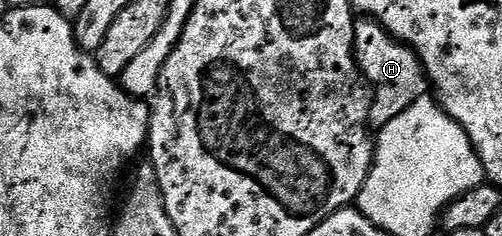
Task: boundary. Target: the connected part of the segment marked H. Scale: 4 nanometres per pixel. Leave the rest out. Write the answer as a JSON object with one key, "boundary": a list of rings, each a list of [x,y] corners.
{"boundary":[[[358,16],[354,20],[353,30],[353,53],[357,57],[357,68],[371,90],[369,124],[374,130],[379,131],[384,125],[391,123],[391,119],[403,115],[416,101],[422,100],[428,94],[425,92],[430,92],[431,86],[414,49],[410,49],[401,41],[396,41],[373,18]]]}

